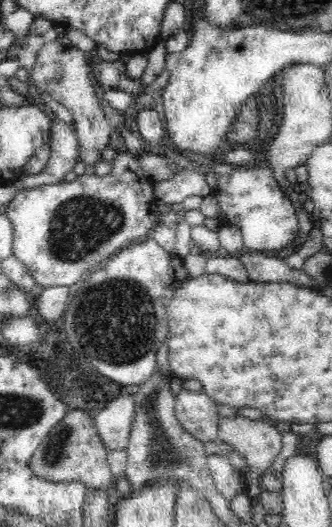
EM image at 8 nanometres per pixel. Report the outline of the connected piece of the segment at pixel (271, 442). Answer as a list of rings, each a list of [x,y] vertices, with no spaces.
[[[239,415],[236,417],[219,416],[218,440],[219,442],[224,441],[233,448],[235,454],[240,454],[245,460],[248,460],[246,468],[250,468],[252,478],[248,478],[248,488],[247,480],[244,480],[246,482],[246,495],[250,499],[258,497],[262,492],[262,487],[258,486],[256,474],[262,474],[264,470],[270,469],[270,464],[274,462],[274,458],[282,450],[282,433],[276,429],[272,422],[268,422],[263,418],[250,420]]]

